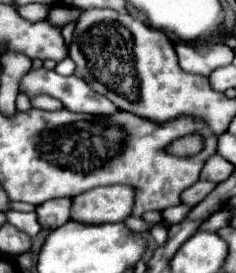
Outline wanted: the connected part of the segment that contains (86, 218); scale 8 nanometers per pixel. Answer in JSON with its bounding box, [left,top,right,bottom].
[70,185,134,225]

